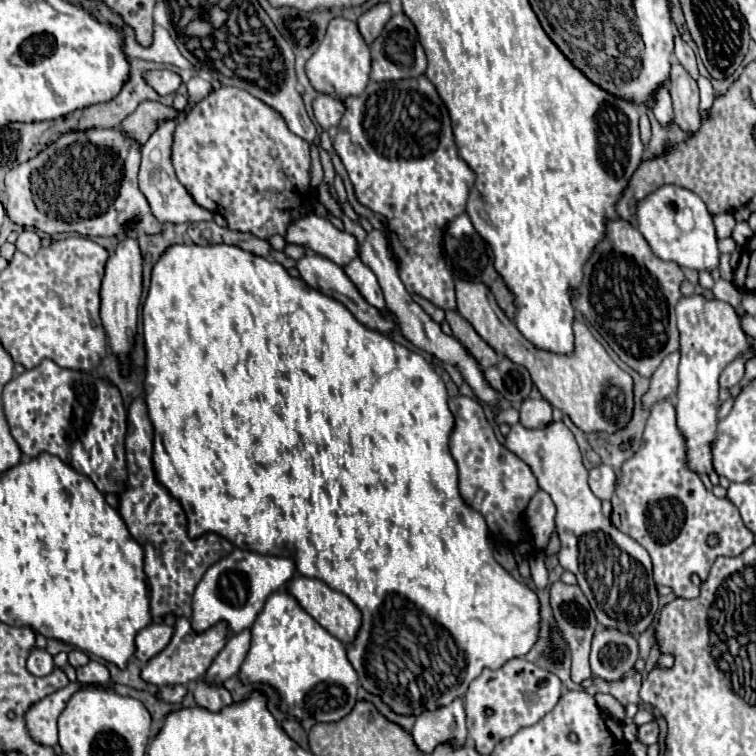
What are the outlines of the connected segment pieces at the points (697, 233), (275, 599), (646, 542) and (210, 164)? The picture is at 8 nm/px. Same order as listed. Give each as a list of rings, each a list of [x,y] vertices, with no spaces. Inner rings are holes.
[[[664,184],[656,188],[654,192],[650,192],[644,200],[636,204],[636,228],[646,238],[652,252],[660,256],[662,260],[670,260],[670,262],[676,262],[678,266],[694,268],[694,270],[710,272],[712,268],[718,268],[720,252],[718,252],[718,238],[716,238],[716,230],[712,224],[712,216],[708,214],[702,198],[694,194],[692,190],[686,190],[674,184]],[[684,208],[688,208],[694,218],[694,226],[688,232],[680,230],[676,224],[676,212]]]
[[[274,592],[268,600],[264,610],[258,614],[256,622],[252,624],[252,646],[248,650],[248,656],[242,662],[240,668],[240,678],[244,684],[256,684],[256,682],[266,682],[274,686],[280,696],[280,708],[294,716],[296,720],[304,718],[314,718],[316,722],[336,722],[342,720],[356,704],[356,690],[358,690],[358,674],[352,668],[348,656],[346,656],[346,646],[334,638],[330,632],[326,632],[298,602],[296,598],[286,592]]]
[[[668,398],[656,402],[650,408],[642,444],[618,472],[618,488],[612,496],[612,522],[620,532],[628,534],[648,550],[654,566],[654,582],[672,588],[672,592],[680,598],[696,598],[700,594],[698,586],[694,586],[690,578],[692,574],[698,574],[702,580],[706,580],[708,570],[714,564],[716,556],[738,556],[740,552],[744,552],[748,546],[754,544],[754,534],[744,526],[738,508],[726,498],[716,498],[710,490],[706,490],[698,474],[694,474],[688,468],[686,438],[678,430],[674,402]],[[710,534],[718,536],[716,546],[706,544],[706,538]]]
[[[222,86],[204,98],[194,110],[176,126],[172,142],[172,166],[180,184],[188,190],[196,204],[222,214],[228,228],[240,232],[252,232],[258,238],[270,238],[274,234],[284,236],[292,220],[302,218],[314,210],[318,202],[316,188],[310,186],[310,144],[292,134],[284,118],[254,98],[242,88]]]

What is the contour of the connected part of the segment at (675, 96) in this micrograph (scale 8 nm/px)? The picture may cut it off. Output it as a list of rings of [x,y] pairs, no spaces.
[[[674,60],[670,66],[670,96],[674,108],[674,122],[688,134],[700,128],[700,112],[698,112],[698,86],[696,80],[688,74],[688,70]]]

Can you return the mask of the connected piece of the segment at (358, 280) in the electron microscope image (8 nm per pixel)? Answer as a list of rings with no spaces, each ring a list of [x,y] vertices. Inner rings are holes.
[[[354,258],[350,264],[342,266],[342,270],[346,272],[346,276],[354,282],[354,286],[360,290],[360,294],[372,306],[376,306],[378,310],[384,310],[386,308],[384,296],[382,296],[382,290],[380,290],[380,284],[378,284],[374,272],[368,266],[364,266],[360,258]]]

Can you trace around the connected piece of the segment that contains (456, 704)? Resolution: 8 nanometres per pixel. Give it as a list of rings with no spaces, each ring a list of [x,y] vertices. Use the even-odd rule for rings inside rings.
[[[462,698],[452,700],[448,706],[438,706],[436,710],[424,710],[416,718],[410,734],[424,754],[430,754],[432,748],[436,748],[436,744],[444,740],[464,744],[468,730]]]

